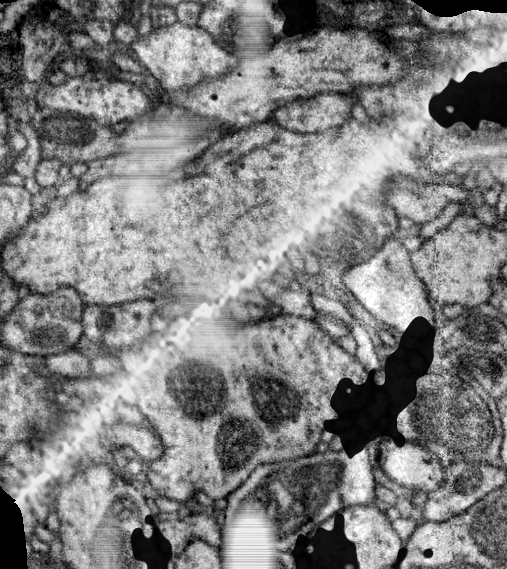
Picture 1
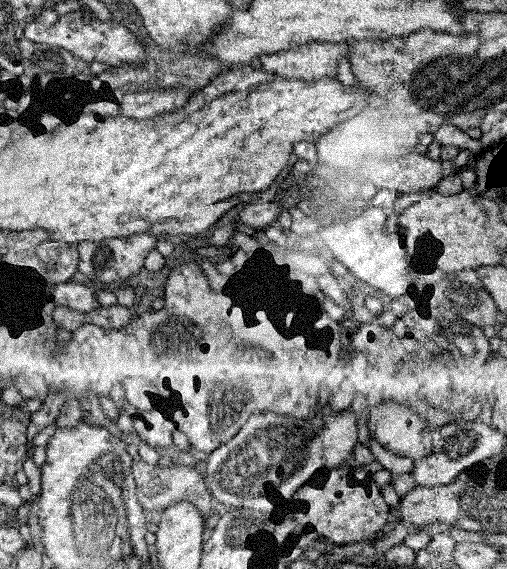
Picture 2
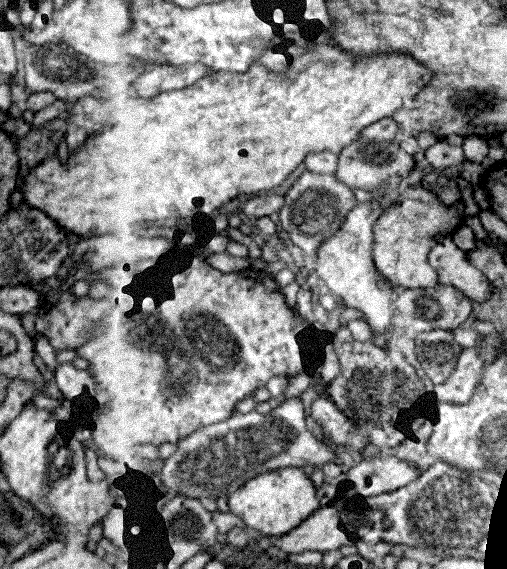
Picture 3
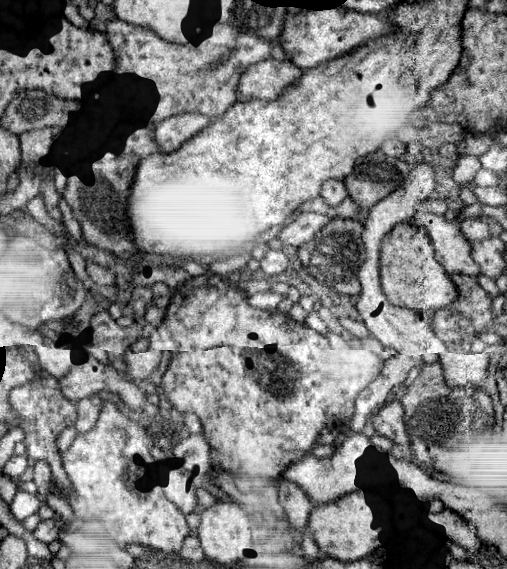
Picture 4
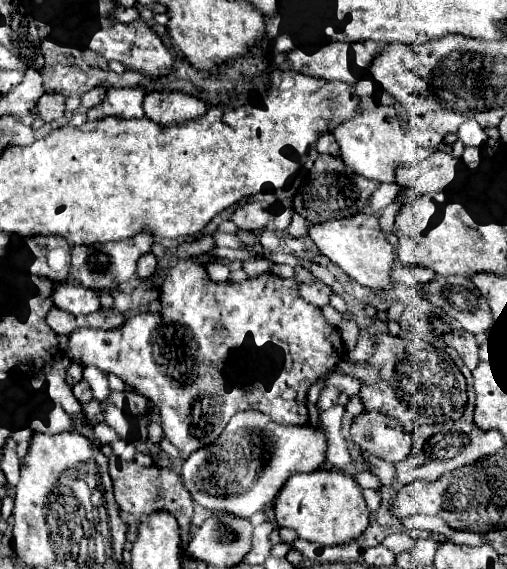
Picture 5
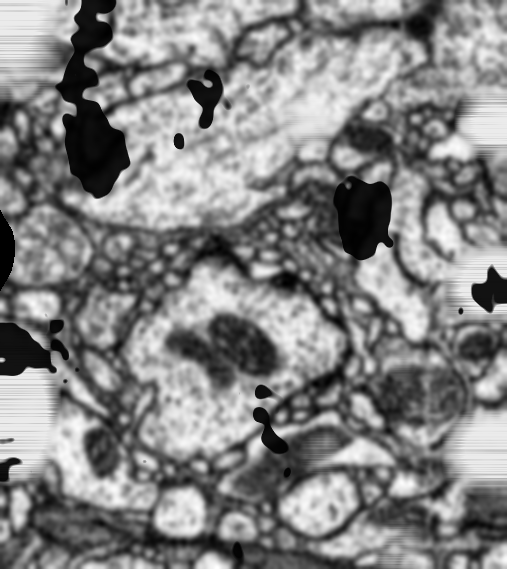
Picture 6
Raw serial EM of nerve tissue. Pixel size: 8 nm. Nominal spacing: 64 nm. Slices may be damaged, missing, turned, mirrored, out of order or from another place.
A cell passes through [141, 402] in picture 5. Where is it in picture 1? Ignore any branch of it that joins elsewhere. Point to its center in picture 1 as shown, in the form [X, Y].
[149, 448]

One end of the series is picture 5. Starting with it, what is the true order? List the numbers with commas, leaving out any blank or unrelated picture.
5, 2, 1, 3, 6, 4

